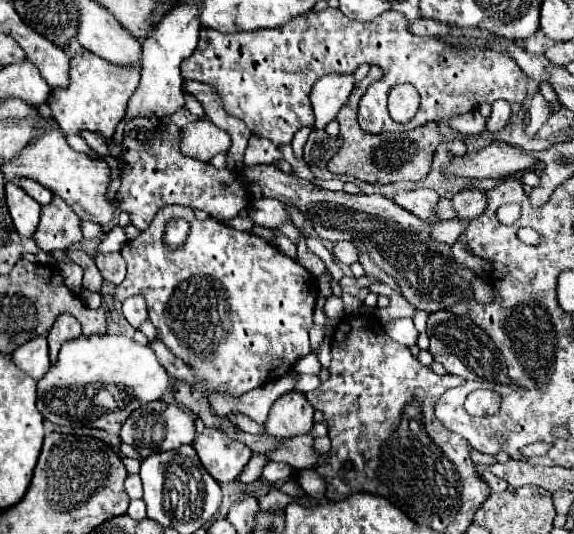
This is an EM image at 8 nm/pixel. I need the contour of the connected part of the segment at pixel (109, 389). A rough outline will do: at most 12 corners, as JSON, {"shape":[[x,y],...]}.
{"shape":[[69,340],[43,418],[119,432],[171,378],[149,344]]}

